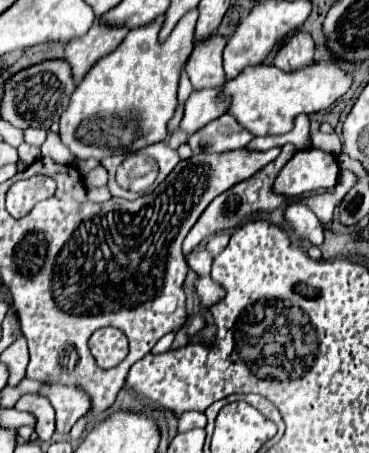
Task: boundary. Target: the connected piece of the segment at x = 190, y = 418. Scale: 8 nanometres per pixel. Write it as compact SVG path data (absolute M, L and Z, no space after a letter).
M185 412L179 416L179 432L191 430L191 428L205 428L207 418L203 412Z

